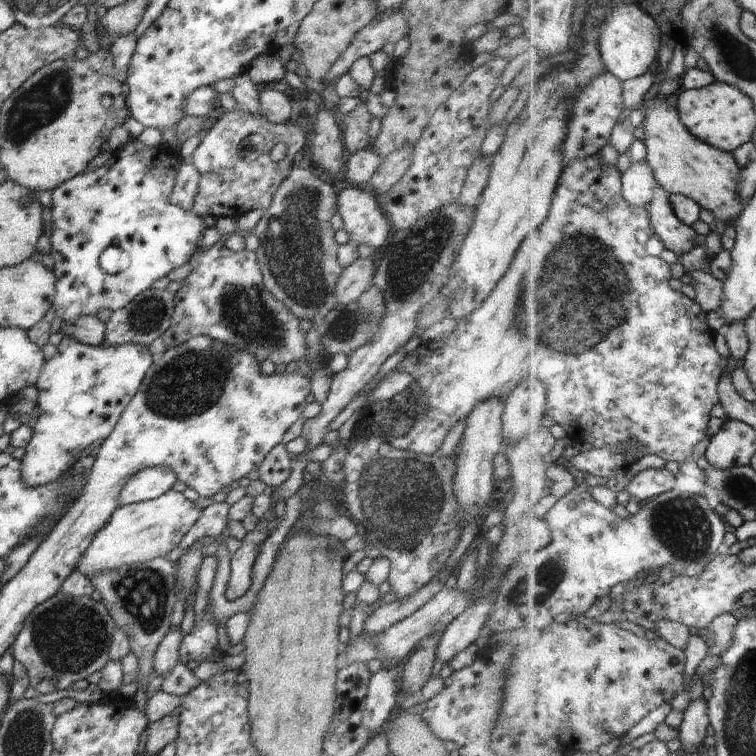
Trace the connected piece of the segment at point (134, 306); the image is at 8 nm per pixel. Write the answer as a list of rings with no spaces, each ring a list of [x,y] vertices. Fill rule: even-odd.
[[[150,288],[141,292],[124,308],[115,310],[105,324],[105,346],[120,346],[124,343],[138,343],[142,346],[160,338],[170,326],[171,316],[175,309],[175,296],[167,289]]]

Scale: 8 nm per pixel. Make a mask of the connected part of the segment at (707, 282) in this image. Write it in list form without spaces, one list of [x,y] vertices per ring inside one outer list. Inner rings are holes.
[[[696,271],[692,275],[695,280],[693,286],[697,290],[696,300],[708,313],[721,312],[721,306],[726,298],[725,281],[716,278],[711,272]]]

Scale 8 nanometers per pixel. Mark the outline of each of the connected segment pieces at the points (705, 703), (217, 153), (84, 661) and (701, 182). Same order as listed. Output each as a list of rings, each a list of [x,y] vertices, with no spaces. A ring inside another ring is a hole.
[[[704,696],[693,700],[691,707],[685,714],[683,725],[680,728],[680,740],[682,748],[688,755],[698,753],[702,744],[708,744],[710,737],[711,716],[709,711],[709,701]]]
[[[225,111],[210,130],[202,132],[202,141],[188,160],[200,173],[200,182],[194,199],[192,212],[200,218],[238,218],[249,210],[267,209],[272,204],[280,183],[302,161],[300,156],[305,148],[304,132],[297,124],[268,122],[262,114]],[[276,144],[286,144],[284,159],[273,162],[270,149]]]
[[[46,604],[42,614],[33,610],[12,646],[12,656],[25,666],[32,689],[38,694],[70,688],[74,682],[102,670],[109,661],[106,628],[102,618],[78,604]]]
[[[665,99],[656,102],[648,110],[645,123],[650,161],[662,188],[674,193],[692,197],[704,209],[711,210],[720,223],[735,224],[746,210],[747,202],[739,194],[743,170],[735,153],[708,144],[694,136],[681,120],[678,105],[672,106]]]

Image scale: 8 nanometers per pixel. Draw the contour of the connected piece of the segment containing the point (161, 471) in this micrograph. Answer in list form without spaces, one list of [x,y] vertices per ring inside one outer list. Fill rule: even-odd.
[[[148,467],[132,475],[117,497],[119,506],[149,501],[168,492],[174,486],[176,476],[171,468]]]

